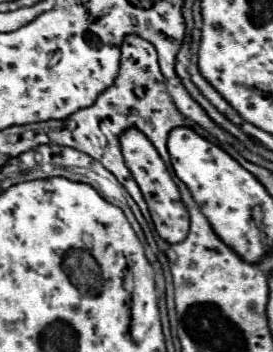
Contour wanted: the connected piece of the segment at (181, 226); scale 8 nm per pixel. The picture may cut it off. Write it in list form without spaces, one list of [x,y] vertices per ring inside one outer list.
[[[135,127],[129,129],[129,135],[123,135],[123,145],[121,145],[125,163],[133,175],[133,179],[137,181],[147,205],[149,205],[149,213],[153,217],[155,229],[159,233],[159,237],[163,237],[167,243],[181,243],[187,237],[189,231],[189,215],[187,209],[181,201],[179,189],[175,185],[175,181],[171,179],[165,161],[161,159],[161,155],[157,153],[157,149],[153,147],[153,143]]]

